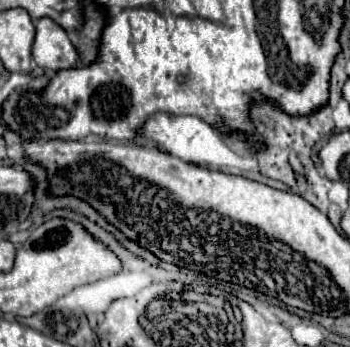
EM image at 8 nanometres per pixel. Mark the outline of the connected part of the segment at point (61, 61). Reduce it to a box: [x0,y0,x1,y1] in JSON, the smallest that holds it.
[31,17,79,71]

